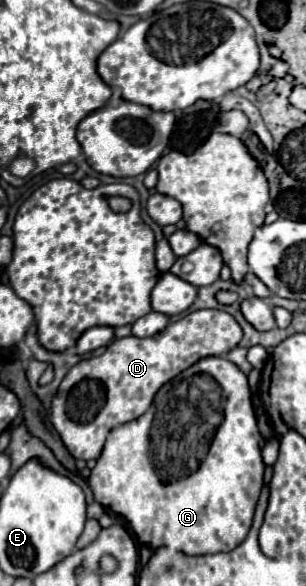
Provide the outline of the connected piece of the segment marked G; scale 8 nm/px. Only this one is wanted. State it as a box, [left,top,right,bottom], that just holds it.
[89,357,265,555]

